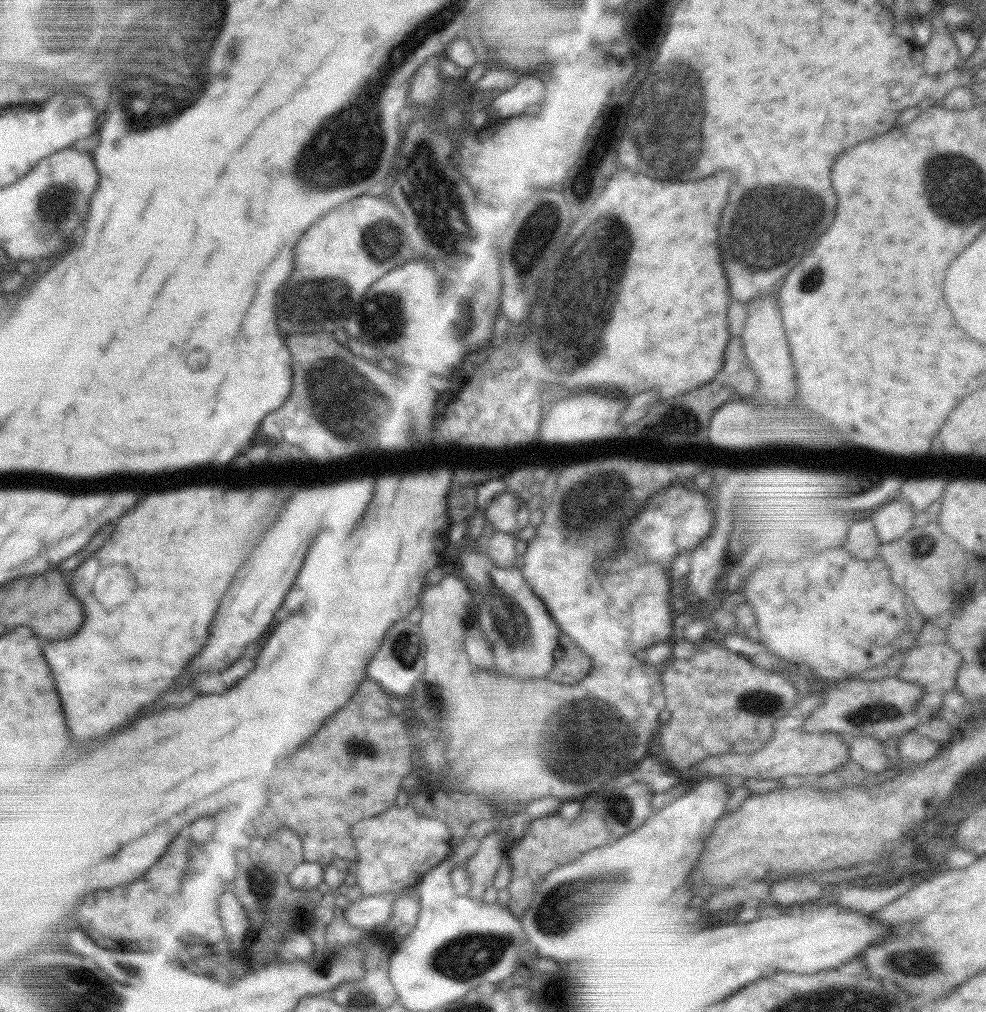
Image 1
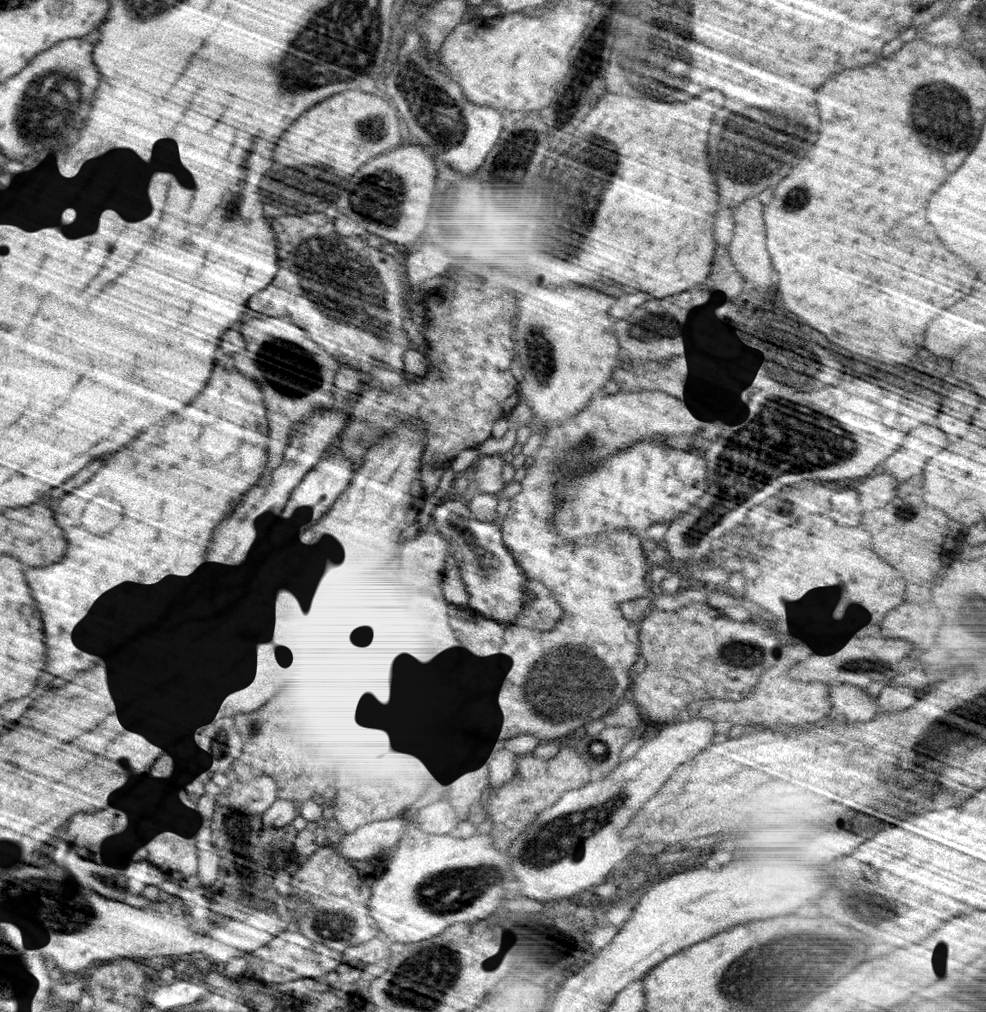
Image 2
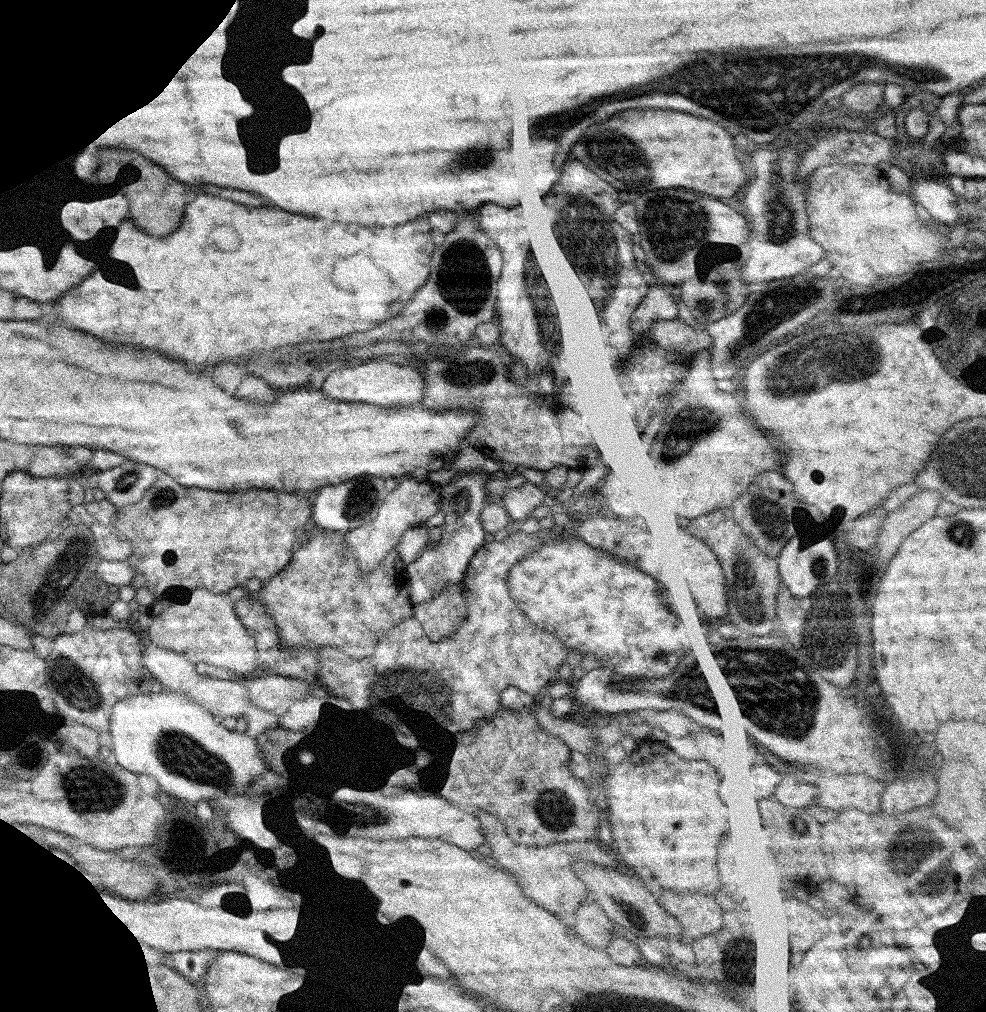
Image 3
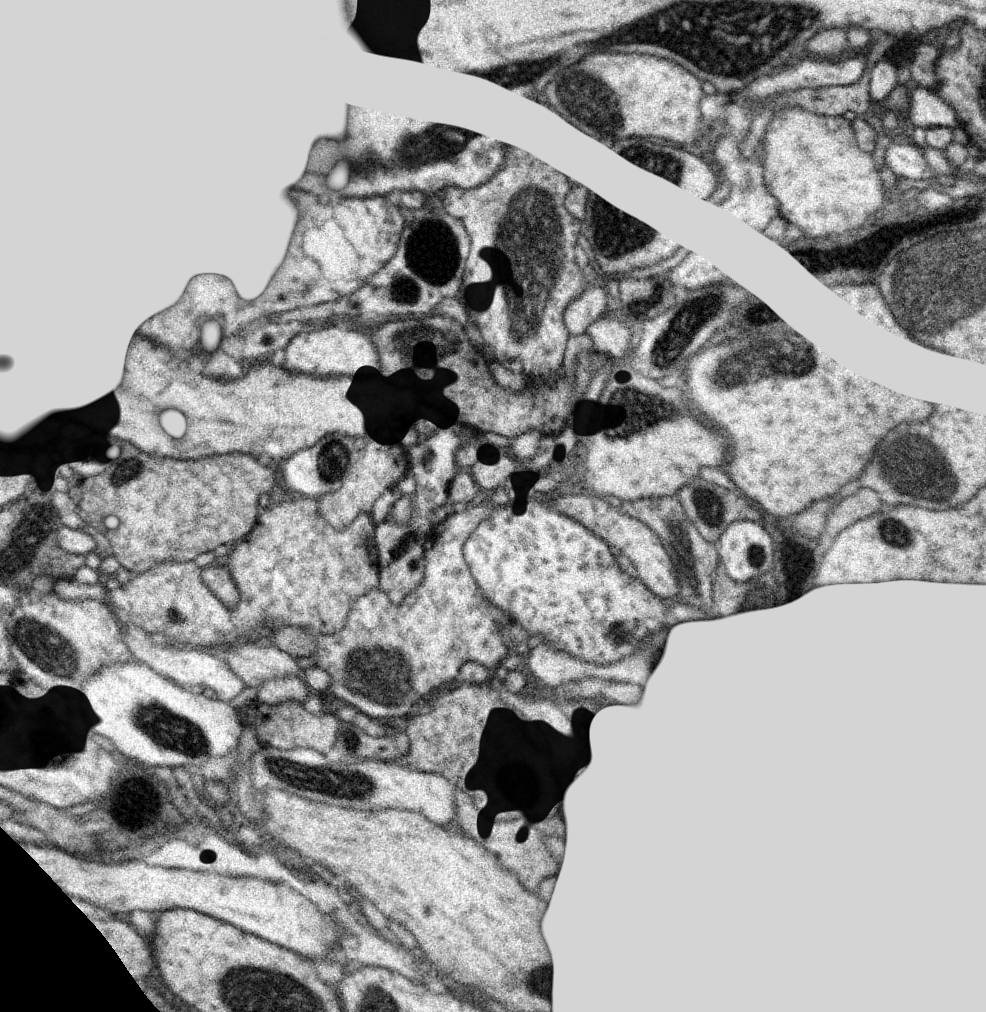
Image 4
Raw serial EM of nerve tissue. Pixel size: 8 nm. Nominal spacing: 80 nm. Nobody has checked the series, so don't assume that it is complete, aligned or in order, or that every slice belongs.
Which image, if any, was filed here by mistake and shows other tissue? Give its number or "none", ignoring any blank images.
none

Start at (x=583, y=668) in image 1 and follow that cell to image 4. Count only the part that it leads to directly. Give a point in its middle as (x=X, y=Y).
(x=403, y=574)

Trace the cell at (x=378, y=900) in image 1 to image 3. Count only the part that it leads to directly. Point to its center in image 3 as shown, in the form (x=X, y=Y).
(x=223, y=699)

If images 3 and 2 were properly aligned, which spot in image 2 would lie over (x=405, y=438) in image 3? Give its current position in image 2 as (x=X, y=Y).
(x=367, y=521)

